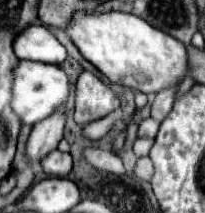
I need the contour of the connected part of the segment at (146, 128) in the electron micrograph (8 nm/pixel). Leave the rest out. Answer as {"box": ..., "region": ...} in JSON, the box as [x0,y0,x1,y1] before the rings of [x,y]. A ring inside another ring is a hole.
{"box":[138,118,160,138],"region":[[[146,118],[146,120],[142,120],[142,124],[140,124],[138,136],[140,136],[140,138],[142,138],[142,136],[156,136],[158,128],[160,128],[160,124],[154,122],[154,118]]]}

